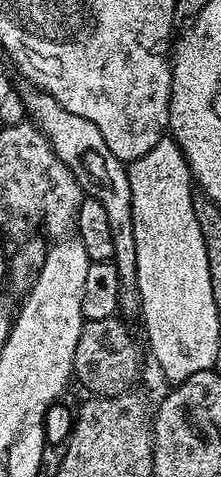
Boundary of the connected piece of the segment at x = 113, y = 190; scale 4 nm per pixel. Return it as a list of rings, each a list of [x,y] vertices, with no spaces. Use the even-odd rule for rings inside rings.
[[[27,80],[17,81],[16,87],[22,96],[25,115],[32,125],[40,129],[42,136],[46,136],[58,160],[62,160],[62,164],[70,168],[81,191],[87,197],[98,200],[102,208],[106,208],[106,217],[110,220],[110,236],[114,236],[114,256],[111,262],[118,268],[120,277],[119,313],[124,316],[132,313],[135,315],[140,308],[140,293],[136,287],[136,249],[127,165],[118,156],[114,156],[114,152],[110,152],[102,132],[98,132],[98,128],[94,128],[90,120],[82,120],[82,116],[74,116],[74,112],[66,112],[66,108],[62,108],[62,104],[54,100],[54,96]]]

